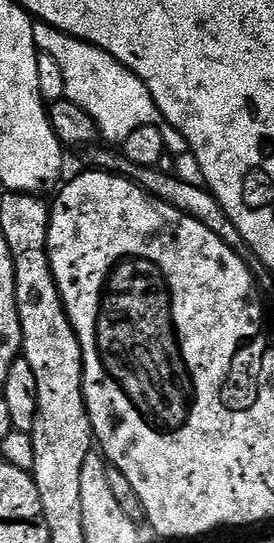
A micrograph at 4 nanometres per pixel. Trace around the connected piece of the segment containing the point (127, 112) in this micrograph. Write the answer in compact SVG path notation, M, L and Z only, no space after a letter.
M40 21L34 22L33 32L38 52L55 57L59 69L63 69L65 98L79 105L79 109L91 113L95 125L101 130L101 139L106 144L121 145L135 129L162 122L147 85L143 85L141 78L130 67L115 61L111 53Z

